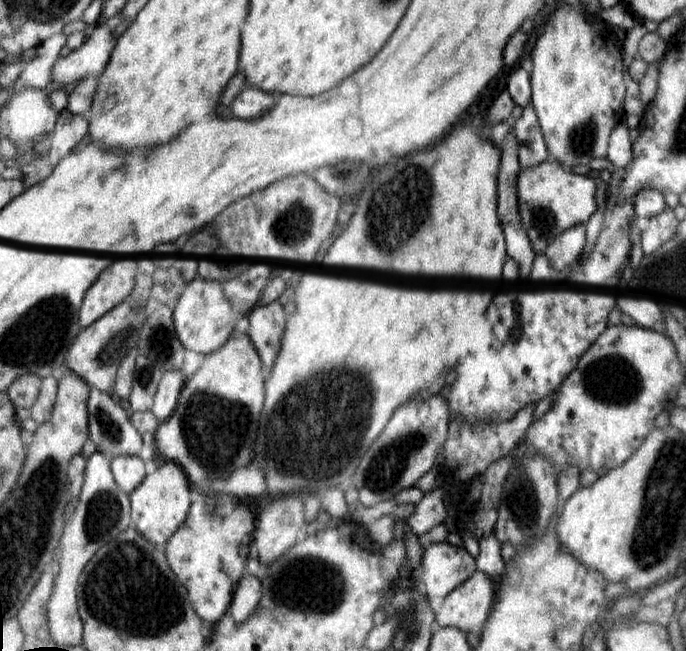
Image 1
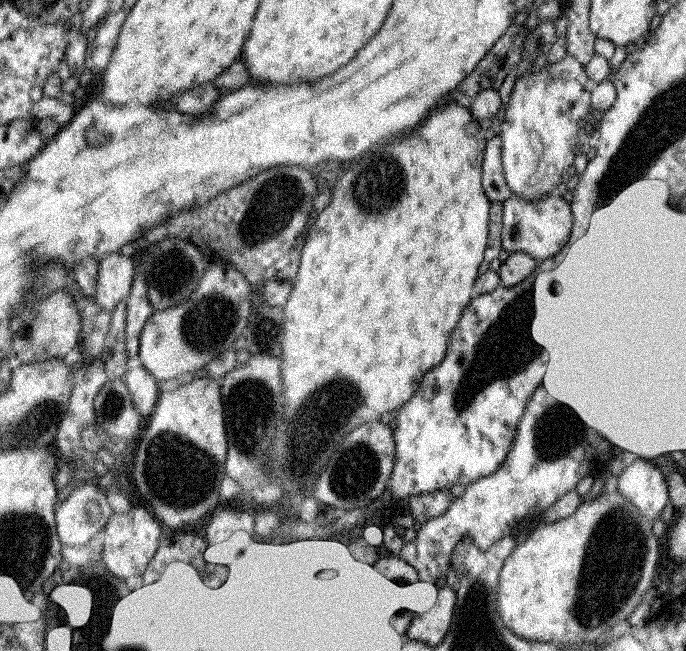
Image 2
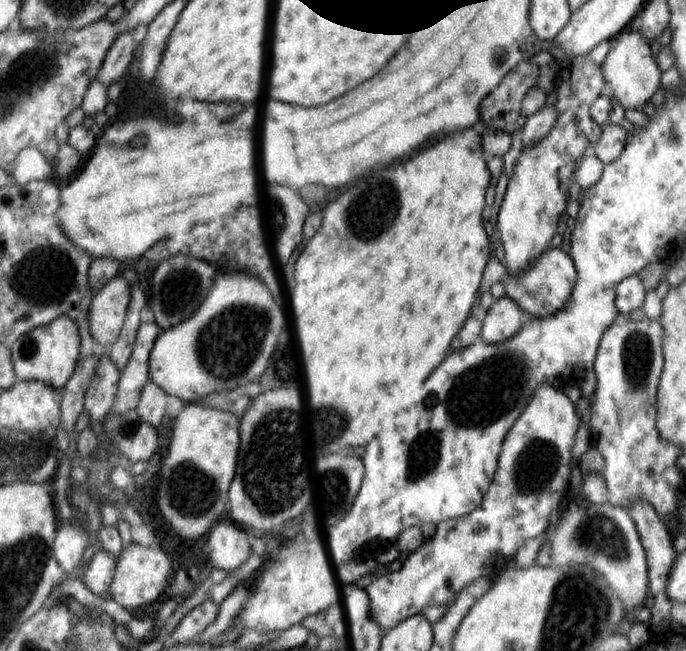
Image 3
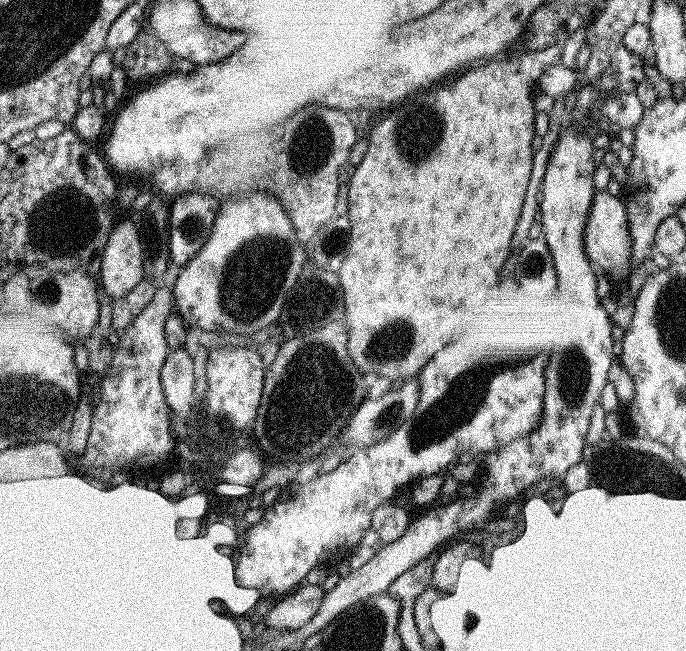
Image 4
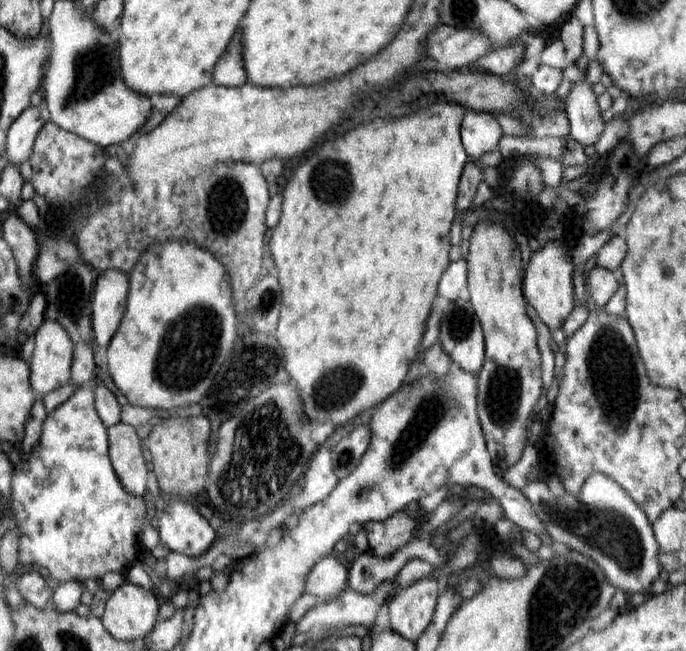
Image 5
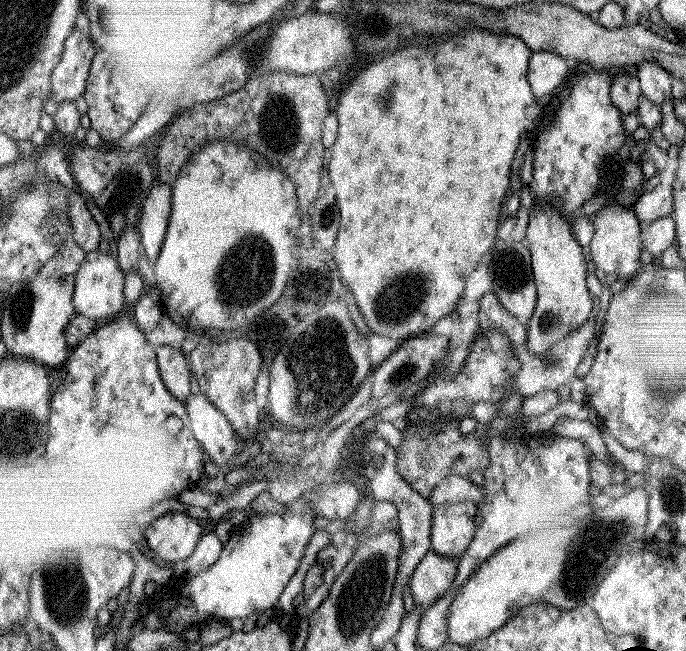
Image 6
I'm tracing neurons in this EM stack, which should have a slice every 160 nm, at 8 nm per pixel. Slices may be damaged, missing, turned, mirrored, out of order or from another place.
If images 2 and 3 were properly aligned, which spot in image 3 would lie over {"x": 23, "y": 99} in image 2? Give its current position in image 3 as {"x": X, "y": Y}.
{"x": 47, "y": 118}

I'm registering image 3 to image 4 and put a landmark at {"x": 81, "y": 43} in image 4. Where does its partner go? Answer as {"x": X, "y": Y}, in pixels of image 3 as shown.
{"x": 59, "y": 98}

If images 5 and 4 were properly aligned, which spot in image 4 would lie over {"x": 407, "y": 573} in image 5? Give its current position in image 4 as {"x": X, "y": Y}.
{"x": 452, "y": 517}

